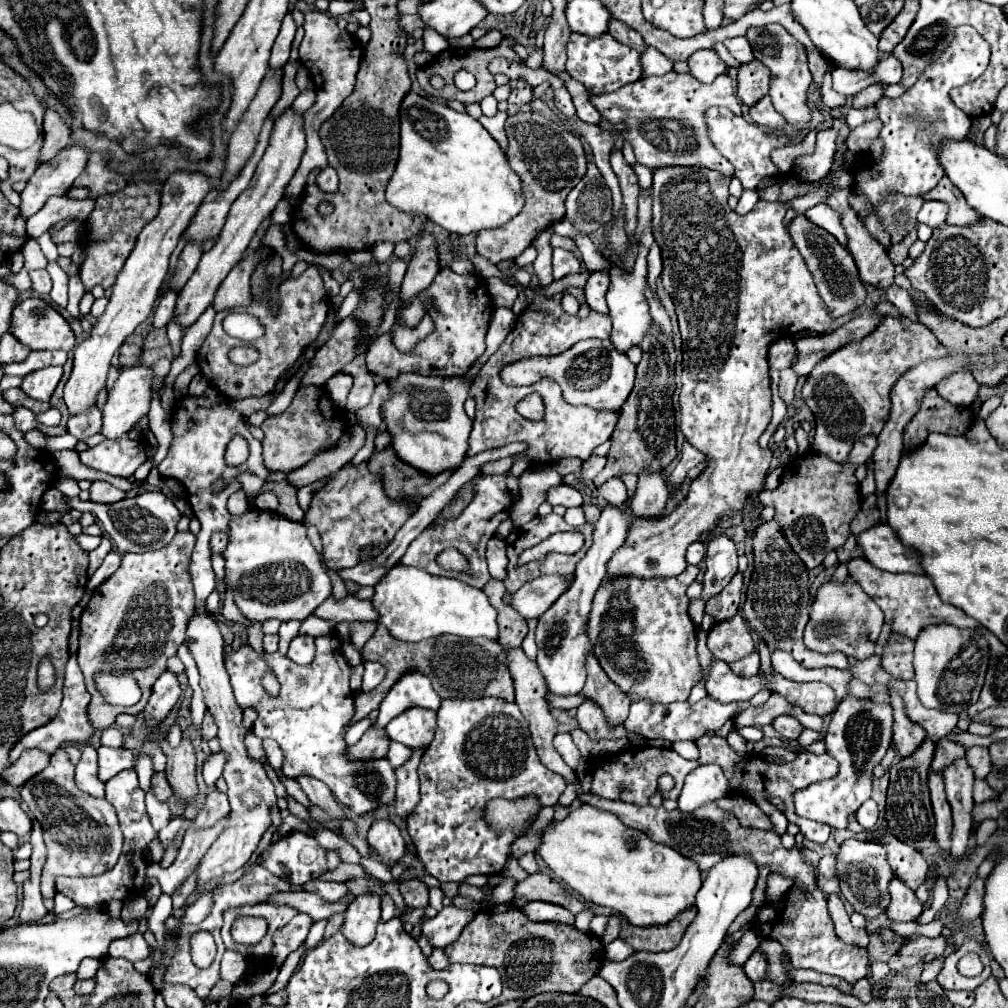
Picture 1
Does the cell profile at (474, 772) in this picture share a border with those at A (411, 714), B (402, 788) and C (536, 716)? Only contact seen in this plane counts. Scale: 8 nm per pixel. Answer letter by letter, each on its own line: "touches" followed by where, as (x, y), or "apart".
A: touches (434, 729)
B: touches (418, 784)
C: touches (535, 744)

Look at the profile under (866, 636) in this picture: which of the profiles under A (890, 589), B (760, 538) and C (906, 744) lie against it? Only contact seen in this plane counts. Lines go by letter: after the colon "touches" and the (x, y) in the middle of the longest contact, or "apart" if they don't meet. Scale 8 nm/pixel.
A: touches (868, 596)
B: touches (812, 649)
C: apart

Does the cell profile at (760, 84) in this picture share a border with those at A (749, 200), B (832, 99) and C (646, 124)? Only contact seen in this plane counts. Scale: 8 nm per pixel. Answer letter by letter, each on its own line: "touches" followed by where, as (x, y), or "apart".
A: apart
B: apart
C: touches (737, 94)

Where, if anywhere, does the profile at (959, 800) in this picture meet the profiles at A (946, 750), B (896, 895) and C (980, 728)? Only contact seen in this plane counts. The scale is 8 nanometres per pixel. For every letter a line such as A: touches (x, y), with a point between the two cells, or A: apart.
A: touches (951, 762)
B: apart
C: apart

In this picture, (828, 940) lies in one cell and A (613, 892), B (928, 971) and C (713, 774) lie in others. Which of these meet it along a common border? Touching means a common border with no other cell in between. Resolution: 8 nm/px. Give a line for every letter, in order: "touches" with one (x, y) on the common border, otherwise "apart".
A: touches (644, 832)
B: apart
C: touches (694, 809)

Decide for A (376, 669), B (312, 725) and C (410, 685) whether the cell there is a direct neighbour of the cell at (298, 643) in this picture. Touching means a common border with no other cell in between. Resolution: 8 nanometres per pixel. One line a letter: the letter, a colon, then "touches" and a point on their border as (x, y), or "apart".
A: apart
B: touches (310, 661)
C: apart

